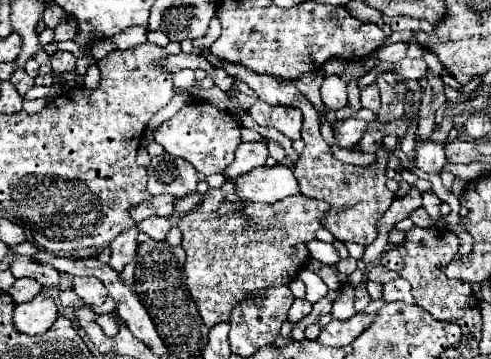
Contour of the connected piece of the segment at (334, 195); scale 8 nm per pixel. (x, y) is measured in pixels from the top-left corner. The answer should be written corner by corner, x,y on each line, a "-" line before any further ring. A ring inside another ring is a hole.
202,50
202,52
210,60
212,66
222,66
230,76
246,82
256,92
258,98
264,98
264,102
270,102
274,106
278,106
278,104
298,106
302,110
302,118
304,118
302,140
304,140
305,147
298,162
294,164
294,174
298,176
298,180
302,180
302,194
318,198
318,200
326,200
332,206
332,210
322,218
322,226
328,228
330,232
334,232
334,236
338,240
360,242
360,244
374,242
378,236
378,220
392,204
392,198
382,196
382,192
390,192
386,188
386,162
390,158
390,152
386,148
378,148
376,162
372,162
368,166
352,166
352,164
344,164
344,162
336,160
320,134
318,112
300,94
300,90
296,86
280,84
272,76
262,76
262,74
250,72
248,68
242,68
240,64
222,64
222,60
214,58
214,54
210,54
208,50

